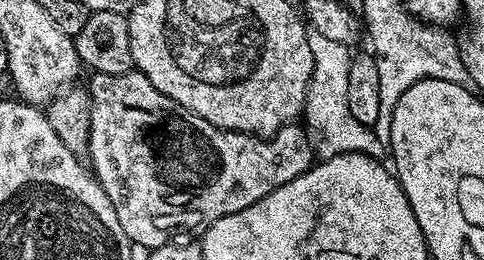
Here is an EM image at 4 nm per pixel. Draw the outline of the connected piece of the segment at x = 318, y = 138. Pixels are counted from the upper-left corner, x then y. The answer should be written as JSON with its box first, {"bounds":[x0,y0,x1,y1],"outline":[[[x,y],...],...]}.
{"bounds":[303,32,386,158],"outline":[[[309,32],[309,41],[311,42],[311,58],[313,59],[313,73],[311,74],[311,82],[309,83],[309,97],[305,99],[303,109],[303,118],[307,123],[308,131],[311,133],[311,143],[318,157],[338,156],[344,152],[358,152],[359,154],[367,154],[368,156],[376,156],[378,158],[386,155],[386,145],[379,139],[377,133],[373,131],[368,124],[360,124],[358,120],[351,114],[351,106],[347,104],[347,74],[349,73],[349,62],[351,52],[346,45],[335,42],[332,38],[327,38],[327,34],[319,34],[318,32]]]}

